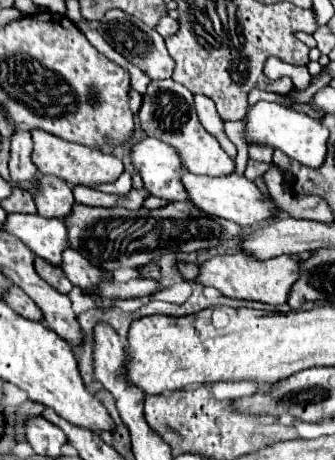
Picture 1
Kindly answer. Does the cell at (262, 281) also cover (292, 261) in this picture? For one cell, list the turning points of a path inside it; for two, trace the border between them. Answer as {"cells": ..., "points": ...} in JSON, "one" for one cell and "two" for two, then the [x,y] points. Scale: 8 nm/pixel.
{"cells":"one","points":[[276,274]]}

